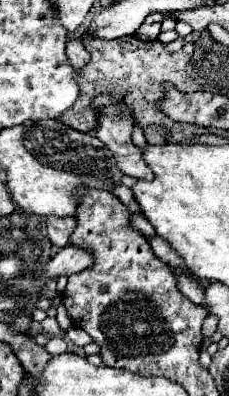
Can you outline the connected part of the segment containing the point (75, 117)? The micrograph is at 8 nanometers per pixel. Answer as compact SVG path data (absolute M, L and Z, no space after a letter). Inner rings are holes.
M84 33L82 43L90 53L90 61L80 71L76 71L76 79L80 81L78 99L74 101L74 105L68 111L64 111L60 115L60 121L64 121L68 127L72 127L76 131L84 131L84 133L94 129L96 127L96 113L92 113L88 105L96 93L112 93L130 107L134 119L142 127L146 127L148 123L156 123L156 125L166 127L166 131L170 133L168 141L188 141L200 133L208 133L206 129L200 129L196 125L174 123L164 113L160 113L156 107L156 101L160 99L160 81L170 81L184 93L202 89L186 75L186 63L190 61L190 55L194 51L192 43L184 45L176 53L164 51L160 41L142 41L136 35L118 37L118 39L98 39L98 37L92 37L92 33Z

